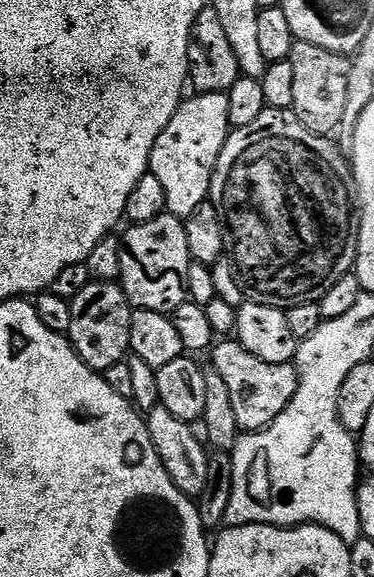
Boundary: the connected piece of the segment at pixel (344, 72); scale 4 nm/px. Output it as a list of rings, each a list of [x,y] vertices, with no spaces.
[[[296,42],[289,61],[293,65],[293,105],[290,110],[295,112],[295,118],[315,135],[327,137],[338,132],[349,90],[350,62],[342,55],[300,42]]]

